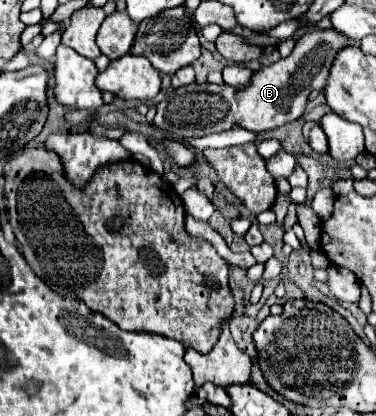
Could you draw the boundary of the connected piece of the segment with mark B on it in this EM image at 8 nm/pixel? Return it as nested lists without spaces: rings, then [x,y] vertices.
[[[313,30],[295,42],[289,58],[281,58],[271,66],[255,70],[251,82],[245,88],[205,82],[171,90],[157,104],[155,126],[179,140],[187,136],[207,136],[213,132],[229,130],[233,126],[241,126],[251,132],[279,128],[287,122],[297,120],[303,114],[309,92],[321,90],[325,86],[321,84],[321,74],[325,74],[327,80],[333,58],[345,46],[349,46],[349,42],[335,30]]]

